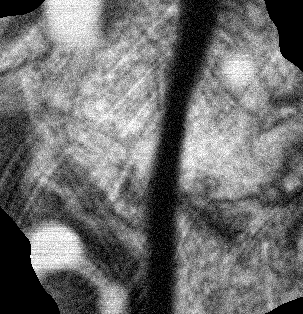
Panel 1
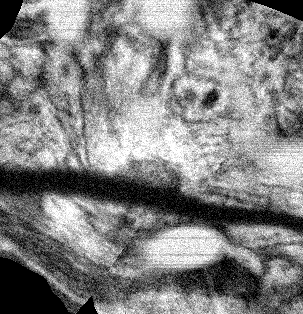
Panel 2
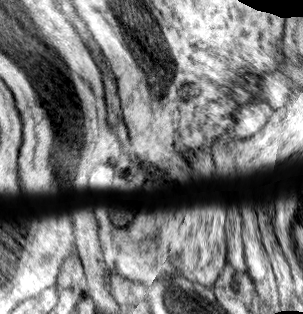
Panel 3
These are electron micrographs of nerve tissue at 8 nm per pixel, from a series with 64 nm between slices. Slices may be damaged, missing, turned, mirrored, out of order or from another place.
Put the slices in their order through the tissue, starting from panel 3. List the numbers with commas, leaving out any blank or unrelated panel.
3, 1, 2

